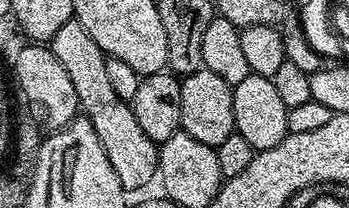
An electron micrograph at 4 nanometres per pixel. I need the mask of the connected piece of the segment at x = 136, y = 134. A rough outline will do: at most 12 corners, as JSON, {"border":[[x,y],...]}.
{"border":[[75,17],[50,41],[125,192],[157,178],[160,149]]}

